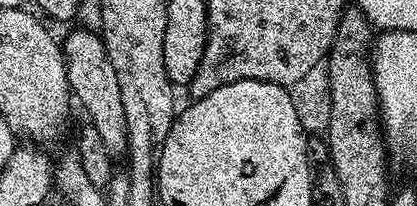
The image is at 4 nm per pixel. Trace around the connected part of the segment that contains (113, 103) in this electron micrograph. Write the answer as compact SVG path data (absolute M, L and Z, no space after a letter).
M74 30L63 39L65 68L72 98L81 102L82 109L89 114L88 126L99 132L110 155L124 156L129 149L127 113L123 113L123 93L119 93L119 77L115 73L115 65L111 65L105 41L96 30Z

